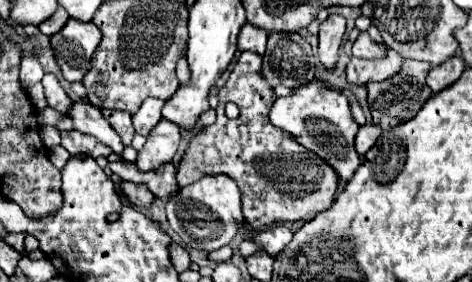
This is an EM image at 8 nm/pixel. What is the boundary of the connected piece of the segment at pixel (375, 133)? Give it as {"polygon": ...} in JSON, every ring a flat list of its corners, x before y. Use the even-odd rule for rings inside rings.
{"polygon":[[362,125,360,131,358,131,358,135,356,135,356,151,360,155,364,155,376,143,376,139,380,137,380,133,382,133,380,125]]}

